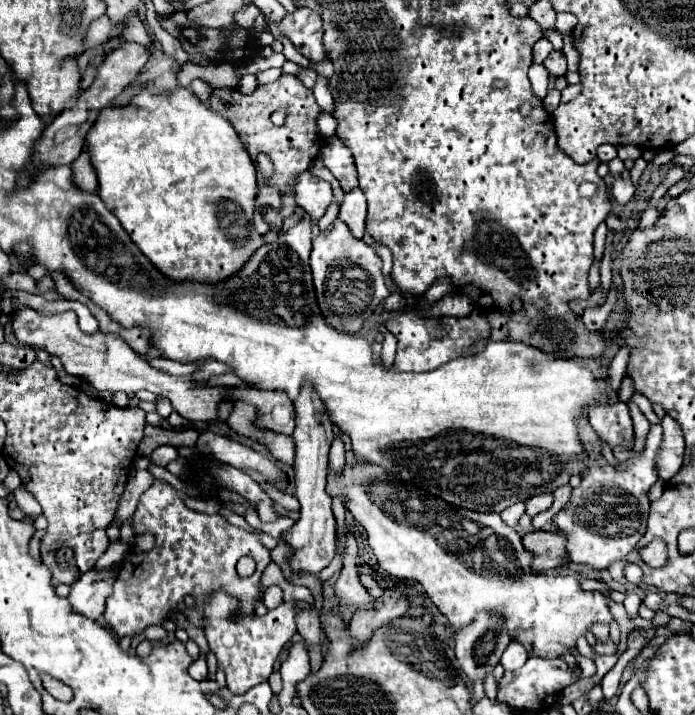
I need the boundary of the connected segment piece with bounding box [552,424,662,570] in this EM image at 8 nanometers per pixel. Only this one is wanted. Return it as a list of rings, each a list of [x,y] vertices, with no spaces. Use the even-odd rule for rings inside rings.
[[[652,424],[646,448],[638,458],[630,458],[624,466],[604,466],[604,458],[600,462],[592,462],[588,472],[582,476],[582,484],[572,490],[568,506],[554,516],[554,526],[560,532],[568,532],[572,540],[568,540],[570,560],[576,564],[588,564],[596,570],[608,568],[612,562],[626,558],[636,550],[638,540],[646,532],[648,520],[648,490],[658,480],[656,456],[662,446],[662,426]]]

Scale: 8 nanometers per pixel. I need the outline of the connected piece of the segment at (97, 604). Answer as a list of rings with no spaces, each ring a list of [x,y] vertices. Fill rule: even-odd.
[[[90,570],[86,574],[82,574],[72,586],[70,586],[70,594],[68,594],[68,602],[72,606],[74,612],[80,612],[82,616],[98,622],[104,614],[104,600],[110,596],[112,592],[112,580],[108,578],[110,572],[96,572]],[[108,578],[108,582],[98,582]]]

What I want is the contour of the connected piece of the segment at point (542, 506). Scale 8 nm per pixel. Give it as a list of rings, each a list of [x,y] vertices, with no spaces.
[[[544,494],[544,496],[532,496],[526,500],[526,514],[528,516],[536,516],[544,510],[548,510],[552,506],[552,494]]]

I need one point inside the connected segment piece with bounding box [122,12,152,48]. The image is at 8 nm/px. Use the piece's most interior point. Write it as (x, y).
(133, 31)

